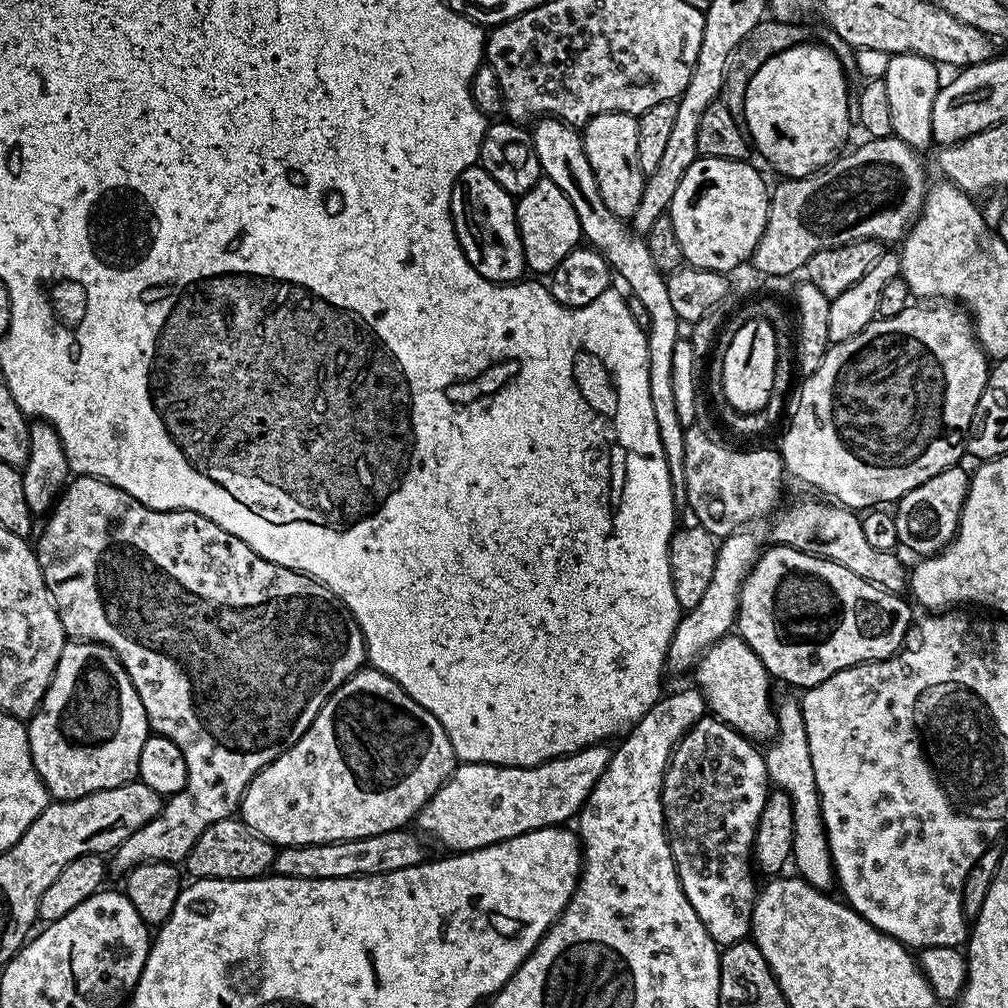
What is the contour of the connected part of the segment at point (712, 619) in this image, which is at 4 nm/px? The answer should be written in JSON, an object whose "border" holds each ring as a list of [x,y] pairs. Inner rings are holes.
{"border":[[[741,530],[732,533],[731,536],[723,537],[719,541],[716,550],[716,565],[714,566],[713,580],[706,589],[701,602],[693,609],[685,611],[681,615],[675,634],[668,647],[668,658],[666,668],[671,672],[684,672],[693,667],[696,661],[704,655],[704,651],[711,644],[716,644],[733,631],[738,620],[738,609],[740,607],[740,588],[744,585],[744,579],[748,572],[756,565],[756,560],[762,551],[751,531]]]}

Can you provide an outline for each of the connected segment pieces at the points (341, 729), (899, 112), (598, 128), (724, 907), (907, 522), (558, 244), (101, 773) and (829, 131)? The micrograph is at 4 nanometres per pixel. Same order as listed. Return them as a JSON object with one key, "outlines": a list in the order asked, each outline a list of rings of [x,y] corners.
{"outlines":[[[[365,666],[353,674],[342,686],[338,686],[338,690],[334,690],[334,694],[330,694],[330,698],[322,706],[322,710],[318,710],[318,714],[306,730],[306,734],[302,734],[302,738],[298,738],[298,742],[294,742],[282,755],[271,760],[251,780],[246,786],[244,797],[240,800],[238,816],[246,826],[250,826],[250,830],[257,836],[266,838],[274,846],[285,848],[353,840],[354,838],[370,838],[374,834],[386,834],[411,825],[417,814],[434,798],[434,794],[451,778],[457,763],[456,751],[452,749],[452,743],[446,730],[442,730],[442,722],[438,722],[438,718],[434,718],[434,714],[430,714],[430,710],[418,706],[418,702],[414,702],[414,698],[410,698],[410,694],[406,694],[406,690],[402,690],[402,686],[398,686],[389,676],[382,674],[377,668]]],[[[901,52],[889,55],[886,74],[882,77],[886,82],[886,94],[890,101],[892,135],[917,150],[924,150],[927,144],[933,143],[932,115],[934,98],[942,87],[940,72],[941,69],[932,60],[913,52]]],[[[625,112],[598,114],[583,125],[584,150],[594,170],[602,202],[618,217],[631,218],[642,202],[642,190],[646,174],[638,166],[638,126],[637,117]]],[[[706,714],[672,749],[672,756],[668,760],[668,769],[664,772],[664,785],[662,786],[664,826],[668,830],[668,841],[670,842],[672,857],[676,863],[676,873],[682,882],[682,890],[686,894],[686,898],[690,898],[690,906],[694,906],[694,914],[698,914],[698,918],[702,918],[702,926],[706,926],[710,938],[717,946],[727,946],[736,944],[740,940],[747,940],[752,930],[752,911],[756,905],[758,883],[756,884],[755,878],[752,877],[752,872],[754,873],[754,857],[751,850],[756,837],[758,818],[762,814],[762,806],[766,806],[766,798],[770,791],[768,771],[764,765],[764,752],[755,747],[759,748],[749,737],[737,732],[735,728],[729,728],[723,720],[711,714]]],[[[953,466],[942,470],[942,474],[934,474],[934,478],[922,482],[922,486],[914,486],[910,494],[906,494],[902,499],[895,501],[894,515],[898,526],[898,538],[903,547],[908,547],[910,551],[917,552],[917,557],[934,556],[937,552],[943,552],[944,547],[956,536],[956,531],[960,525],[960,515],[964,509],[964,503],[968,497],[969,473],[963,472],[963,467]]],[[[546,178],[534,182],[534,186],[530,186],[530,190],[516,200],[516,225],[522,238],[524,262],[529,273],[551,274],[558,262],[573,252],[582,240],[578,214],[574,214],[570,198],[566,198],[566,194],[562,194],[562,190],[558,190],[558,186]]],[[[86,640],[65,643],[62,658],[58,658],[58,666],[54,670],[54,678],[26,727],[34,770],[38,770],[53,801],[82,798],[98,790],[135,781],[138,758],[150,735],[148,715],[146,710],[142,710],[138,690],[134,690],[134,682],[130,682],[120,659],[106,645]]],[[[819,42],[796,44],[793,48],[774,54],[774,58],[762,62],[758,74],[750,78],[750,86],[746,90],[743,123],[755,151],[757,148],[781,172],[781,177],[811,176],[812,173],[828,167],[841,155],[845,147],[843,144],[848,140],[848,127],[854,124],[853,117],[848,114],[850,85],[846,79],[848,78],[845,70],[834,58],[832,51]]]]}

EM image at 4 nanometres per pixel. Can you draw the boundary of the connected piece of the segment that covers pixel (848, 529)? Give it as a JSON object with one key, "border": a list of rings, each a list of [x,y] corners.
{"border":[[[824,498],[816,499],[820,500],[800,500],[793,508],[786,509],[772,528],[773,541],[838,562],[838,566],[846,566],[850,574],[858,574],[858,578],[882,590],[893,594],[903,593],[909,587],[910,572],[907,567],[904,569],[903,562],[896,557],[897,553],[874,550],[862,531],[861,517],[853,509]]]}

